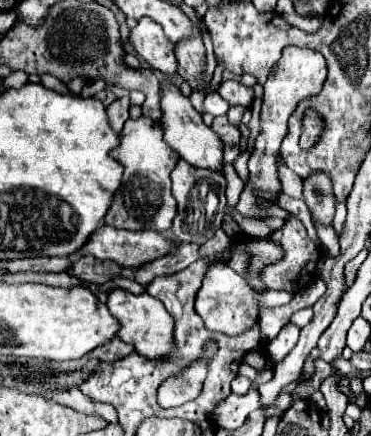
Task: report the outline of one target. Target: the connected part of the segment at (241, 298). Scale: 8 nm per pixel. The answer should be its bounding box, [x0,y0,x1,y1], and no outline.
[195,261,293,335]

